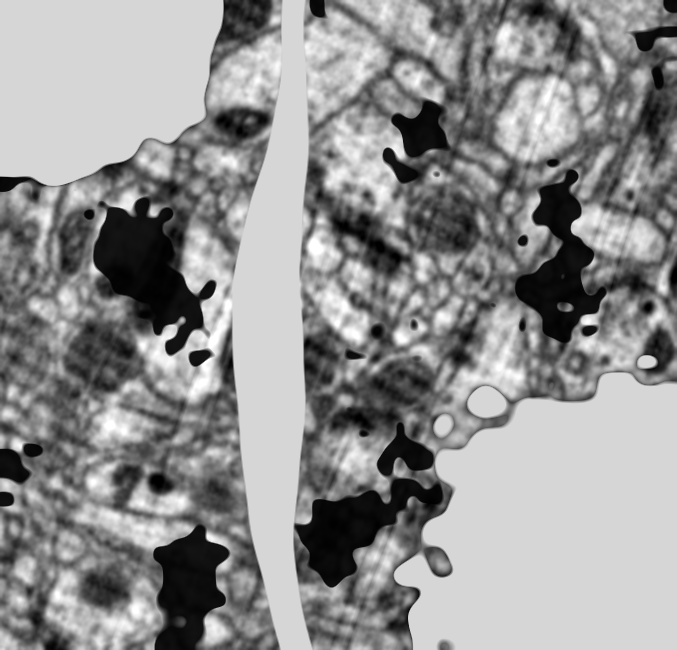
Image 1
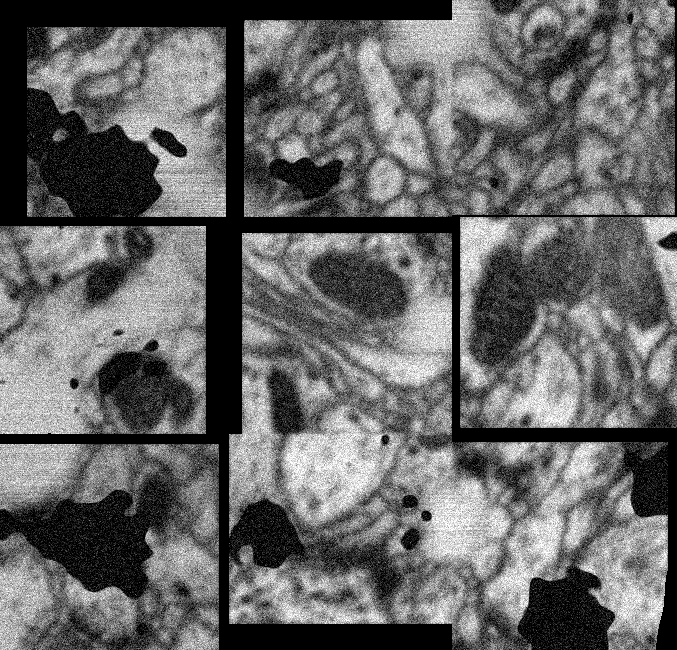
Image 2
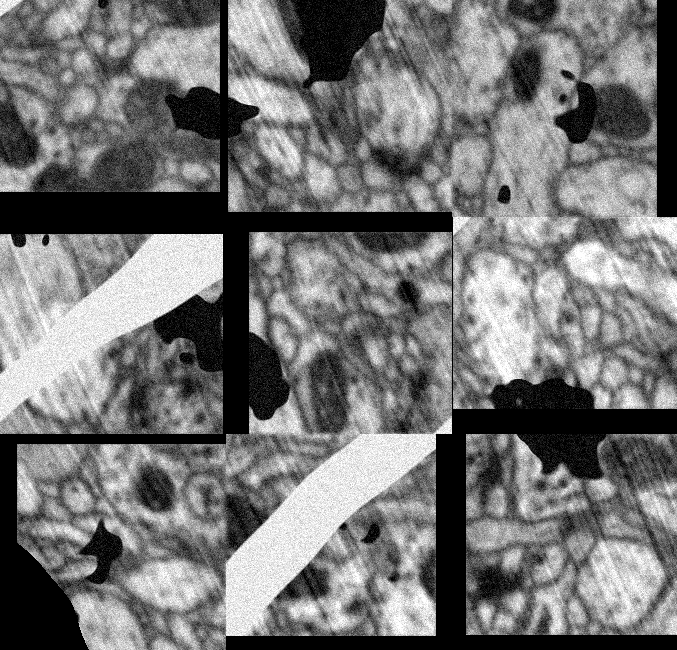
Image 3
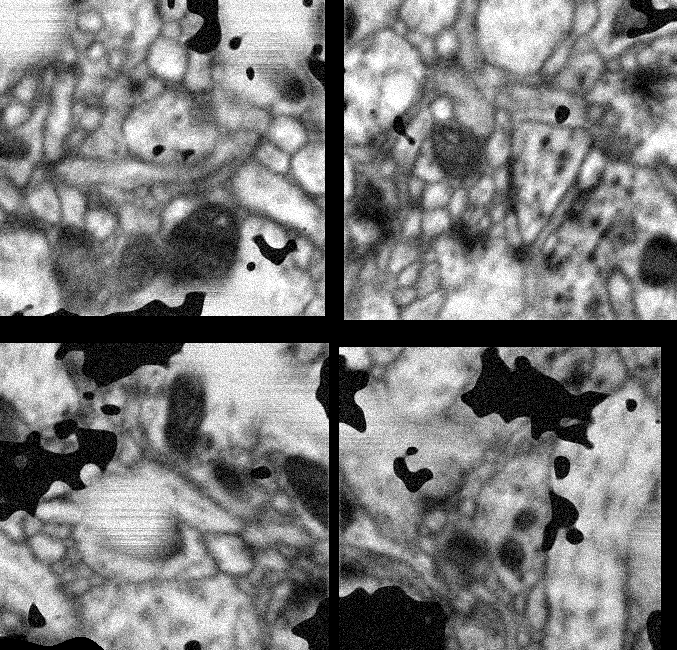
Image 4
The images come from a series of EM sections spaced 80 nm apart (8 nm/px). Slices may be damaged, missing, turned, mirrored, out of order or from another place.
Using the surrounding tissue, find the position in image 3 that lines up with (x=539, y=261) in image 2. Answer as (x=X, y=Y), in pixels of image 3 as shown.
(x=92, y=174)

